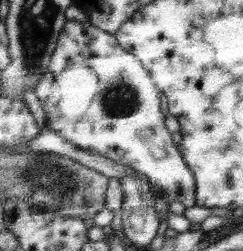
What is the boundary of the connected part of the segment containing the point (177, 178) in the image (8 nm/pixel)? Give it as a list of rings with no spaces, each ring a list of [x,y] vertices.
[[[67,20],[48,63],[48,71],[36,83],[34,93],[42,102],[48,127],[81,147],[96,149],[100,155],[119,165],[132,167],[164,191],[171,201],[180,201],[184,207],[196,205],[195,173],[188,168],[180,147],[172,142],[172,132],[164,125],[160,90],[156,87],[143,62],[121,46],[114,34],[107,33],[88,20]]]

